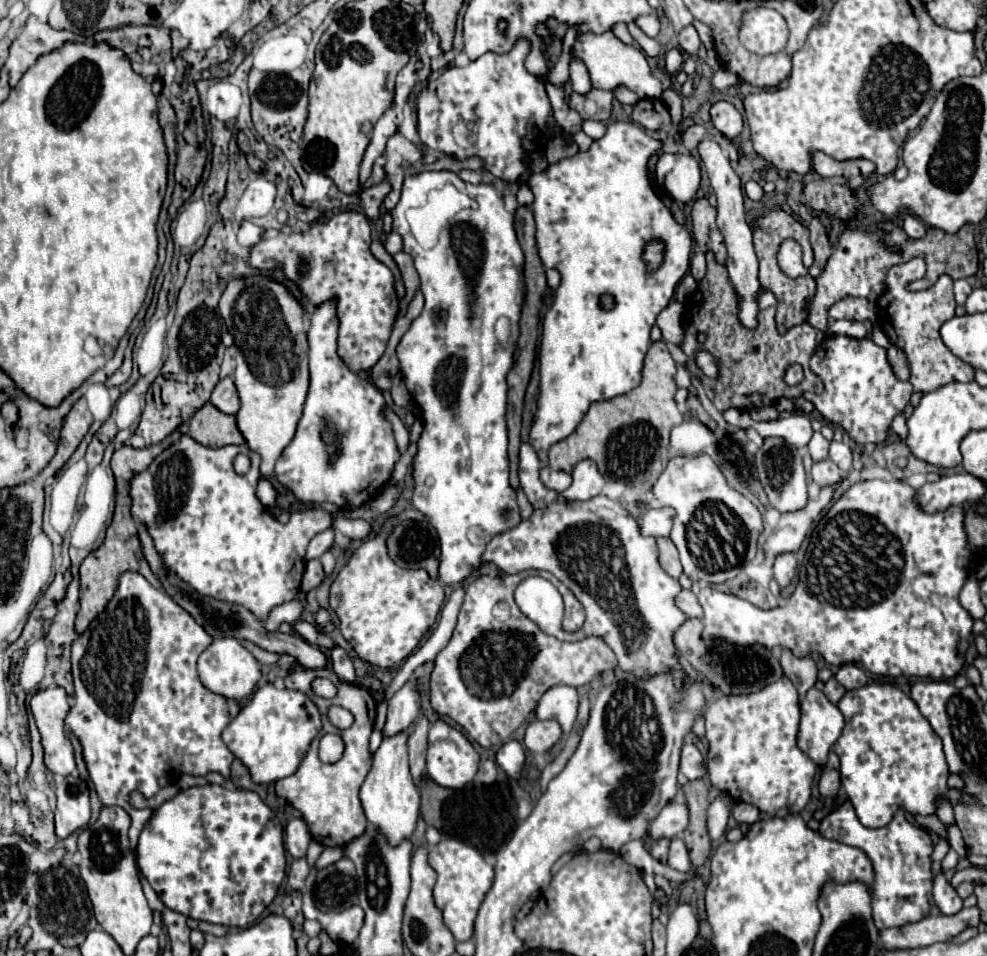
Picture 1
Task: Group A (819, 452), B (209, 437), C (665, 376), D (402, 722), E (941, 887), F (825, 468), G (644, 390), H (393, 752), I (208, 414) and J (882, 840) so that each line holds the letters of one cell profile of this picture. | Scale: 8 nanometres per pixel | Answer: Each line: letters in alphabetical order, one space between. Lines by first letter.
A
B I
C G
D
E
F
H
J

